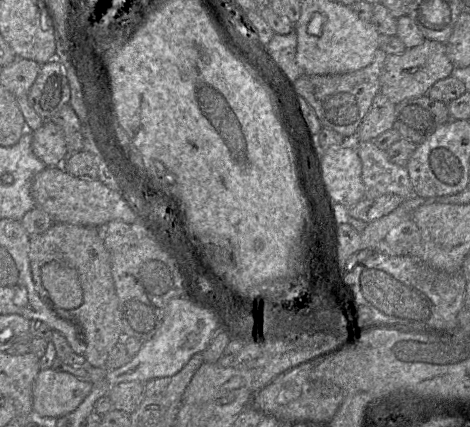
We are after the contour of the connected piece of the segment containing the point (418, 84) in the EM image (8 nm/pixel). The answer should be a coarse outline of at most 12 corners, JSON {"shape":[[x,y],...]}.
{"shape":[[425,39],[390,54],[380,93],[395,105],[451,76],[447,46]]}

